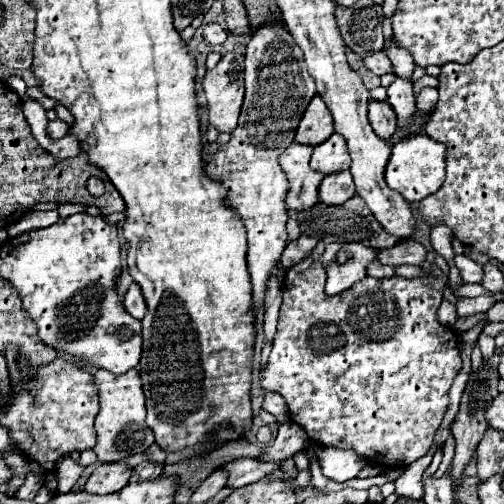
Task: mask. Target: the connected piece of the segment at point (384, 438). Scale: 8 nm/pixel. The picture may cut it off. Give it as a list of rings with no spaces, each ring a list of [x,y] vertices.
[[[317,242],[317,246],[295,266],[291,266],[287,270],[285,282],[283,282],[283,304],[281,304],[281,312],[279,312],[279,324],[277,324],[277,336],[273,340],[273,348],[269,354],[269,362],[263,370],[263,380],[261,386],[267,390],[275,390],[279,392],[289,408],[289,418],[299,424],[301,428],[305,428],[309,440],[313,442],[321,442],[327,446],[339,446],[339,448],[351,448],[355,452],[359,452],[361,456],[371,456],[367,460],[385,466],[385,468],[403,468],[413,464],[415,460],[423,458],[429,448],[433,446],[435,440],[435,432],[443,422],[447,404],[449,404],[449,388],[455,380],[455,376],[461,370],[461,354],[457,348],[457,334],[453,330],[449,330],[447,326],[443,326],[437,320],[437,308],[441,304],[441,294],[443,294],[443,286],[445,286],[445,278],[435,278],[429,272],[425,272],[423,278],[371,278],[365,276],[365,280],[353,284],[353,288],[337,294],[337,296],[327,296],[325,294],[325,282],[321,282],[321,274],[325,274],[325,266],[321,262],[321,242]]]

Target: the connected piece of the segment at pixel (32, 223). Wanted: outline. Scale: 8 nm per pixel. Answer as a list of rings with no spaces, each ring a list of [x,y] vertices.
[[[51,210],[51,212],[31,212],[31,214],[23,216],[17,224],[9,226],[7,232],[13,238],[13,236],[19,236],[19,234],[33,230],[33,228],[47,228],[47,226],[55,224],[57,220],[59,220],[59,214],[55,210]]]

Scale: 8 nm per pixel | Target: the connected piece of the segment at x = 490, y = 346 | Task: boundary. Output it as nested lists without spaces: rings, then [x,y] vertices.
[[[481,334],[481,336],[479,336],[479,346],[481,346],[483,360],[487,360],[487,358],[491,358],[491,356],[493,356],[493,352],[495,352],[495,342],[493,342],[493,338],[491,338],[491,336]]]

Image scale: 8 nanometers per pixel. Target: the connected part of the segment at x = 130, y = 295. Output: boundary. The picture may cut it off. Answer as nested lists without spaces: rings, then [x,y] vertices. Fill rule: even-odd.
[[[131,284],[127,294],[125,294],[125,310],[133,316],[133,318],[143,318],[147,314],[147,304],[143,298],[143,292],[139,288],[139,284]]]

